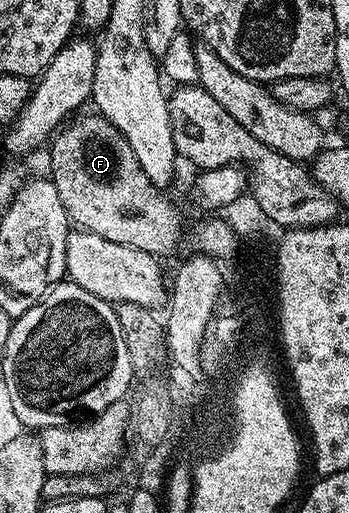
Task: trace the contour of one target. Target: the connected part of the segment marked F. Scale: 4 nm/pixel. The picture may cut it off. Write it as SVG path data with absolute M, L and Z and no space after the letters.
M97 114L81 116L57 129L48 144L49 175L66 215L79 229L100 234L108 242L120 242L120 246L132 246L151 254L168 251L170 227L174 224L169 202L142 173L132 146L128 146L116 126Z

